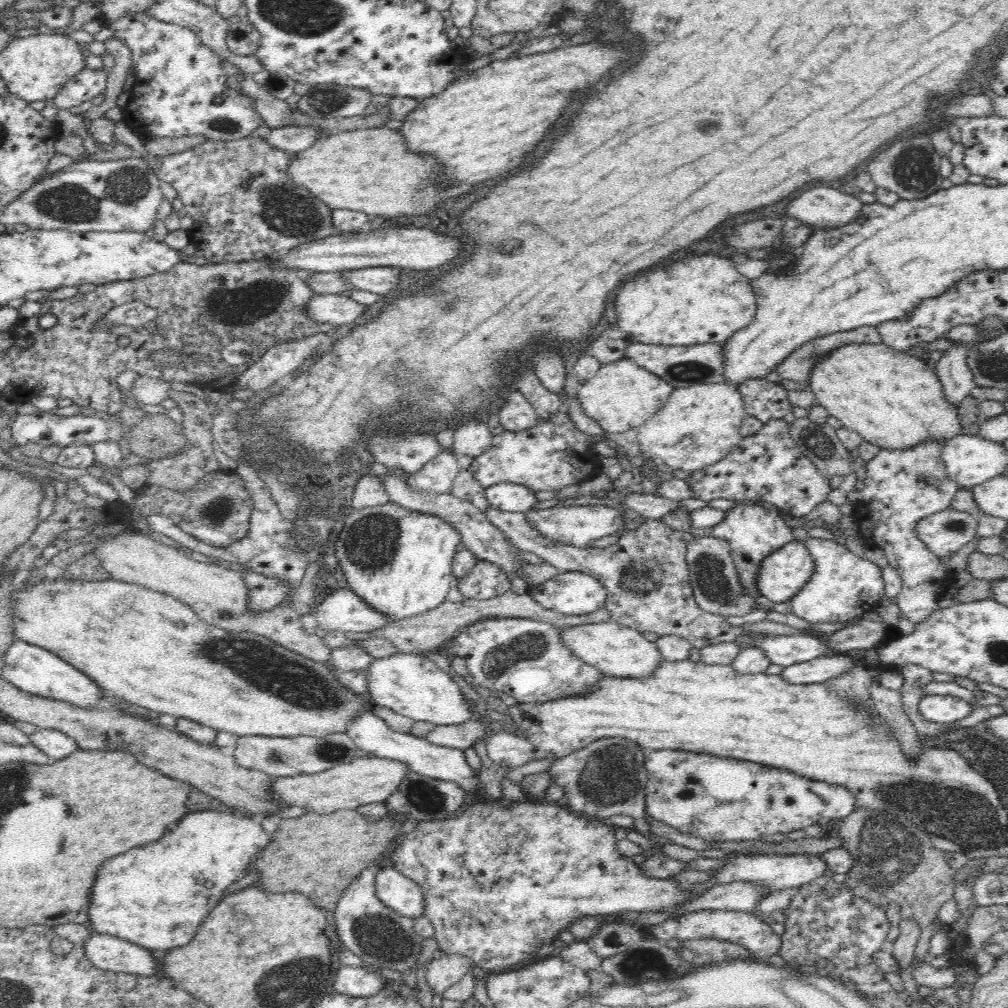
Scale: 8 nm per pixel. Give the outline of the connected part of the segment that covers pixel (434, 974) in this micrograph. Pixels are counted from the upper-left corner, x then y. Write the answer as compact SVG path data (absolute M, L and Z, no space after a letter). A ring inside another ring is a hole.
M442 954L434 956L426 970L426 981L434 995L441 995L447 988L460 982L473 961L462 954Z

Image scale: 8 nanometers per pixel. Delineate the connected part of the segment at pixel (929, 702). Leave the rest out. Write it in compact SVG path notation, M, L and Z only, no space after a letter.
M924 696L919 703L919 712L930 722L956 724L974 712L973 707L960 698L948 696Z

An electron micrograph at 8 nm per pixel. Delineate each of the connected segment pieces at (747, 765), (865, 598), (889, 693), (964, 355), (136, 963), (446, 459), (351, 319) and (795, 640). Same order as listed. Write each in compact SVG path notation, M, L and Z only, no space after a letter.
M681 749L655 750L646 752L644 767L648 773L644 790L647 818L708 842L754 841L764 834L805 830L818 823L821 818L835 820L848 817L856 806L856 797L845 786L810 780L786 769L768 768L742 759L734 760Z
M808 535L805 540L802 540L802 543L806 545L806 549L812 555L816 570L808 578L808 582L790 598L789 603L792 605L793 614L814 623L846 622L846 620L852 620L856 616L862 617L864 612L875 610L877 602L885 594L885 582L883 581L881 567L866 557L859 557L847 548L846 545L836 543L834 539L818 539Z
M874 673L872 678L870 693L874 701L875 713L886 720L890 731L899 741L903 754L908 759L915 759L922 754L922 743L920 743L915 726L903 710L901 693L881 686L881 681Z
M958 343L957 346L944 351L935 364L935 373L940 379L944 397L954 406L958 406L977 387L973 372L967 363L970 351L969 345Z
M92 932L84 946L87 958L96 968L140 976L158 975L159 961L148 949L133 942Z
M443 449L416 474L406 476L408 485L420 493L444 494L461 472L454 449Z
M314 294L304 307L314 321L338 326L354 324L368 310L367 305L354 301L352 297L336 294Z
M804 633L756 636L750 640L750 646L764 649L772 663L783 667L832 653L824 641Z

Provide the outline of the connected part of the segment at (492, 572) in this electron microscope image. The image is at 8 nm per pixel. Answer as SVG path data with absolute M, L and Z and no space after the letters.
M478 560L468 576L455 580L454 585L466 599L486 600L510 590L510 579L502 568L486 560Z

